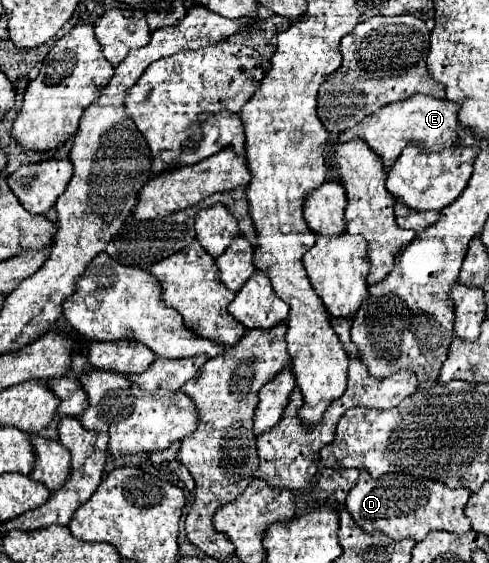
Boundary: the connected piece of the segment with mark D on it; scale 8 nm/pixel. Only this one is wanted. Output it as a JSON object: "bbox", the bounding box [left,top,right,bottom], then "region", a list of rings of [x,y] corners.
{"bbox":[343,471,471,541],"region":[[[361,471],[359,481],[349,491],[343,507],[363,531],[379,529],[393,539],[411,537],[415,541],[423,541],[433,529],[451,533],[471,531],[471,523],[463,513],[469,495],[469,489],[449,489],[441,481],[433,479],[421,479],[405,473],[391,473],[373,479],[367,471]]]}

